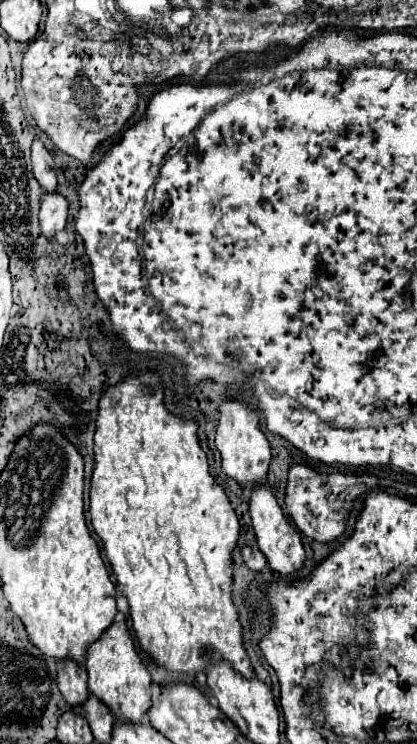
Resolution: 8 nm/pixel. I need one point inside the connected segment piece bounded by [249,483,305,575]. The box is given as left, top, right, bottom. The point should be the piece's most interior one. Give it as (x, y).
(276, 537)

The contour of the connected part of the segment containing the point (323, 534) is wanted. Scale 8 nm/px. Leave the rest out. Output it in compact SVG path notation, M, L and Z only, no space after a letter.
M291 465L289 481L285 487L285 507L301 533L305 533L315 541L333 541L345 531L347 509L351 507L353 499L361 493L363 487L357 483L355 475L343 475L343 473L321 475L311 467Z

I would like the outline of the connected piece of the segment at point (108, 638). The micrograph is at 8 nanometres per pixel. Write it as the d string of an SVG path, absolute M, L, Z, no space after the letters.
M113 621L103 635L87 647L85 667L89 673L89 691L99 697L109 709L117 709L125 721L141 723L143 715L151 707L151 675L143 659L139 657L133 637L125 625L125 621Z

